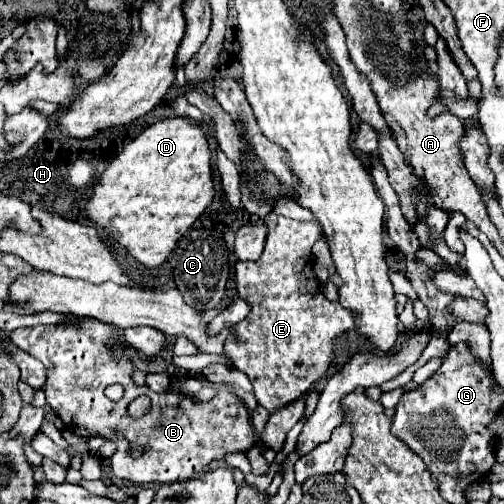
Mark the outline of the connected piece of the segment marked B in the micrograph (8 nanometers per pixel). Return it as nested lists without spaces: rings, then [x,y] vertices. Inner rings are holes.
[[[82,321],[78,323],[68,323],[68,325],[34,325],[34,327],[20,327],[14,333],[10,333],[10,339],[14,345],[18,345],[22,351],[30,353],[32,357],[40,359],[46,367],[46,383],[44,383],[44,393],[46,393],[46,403],[52,407],[52,411],[64,421],[66,429],[72,431],[74,435],[80,437],[104,437],[112,439],[114,433],[122,433],[124,439],[114,441],[118,445],[118,453],[112,455],[112,473],[118,479],[138,483],[138,485],[150,485],[150,483],[176,483],[176,481],[186,481],[198,477],[212,461],[222,461],[228,453],[248,453],[248,449],[254,445],[254,427],[250,421],[250,411],[244,405],[240,397],[236,397],[228,387],[220,389],[218,395],[208,401],[208,403],[194,403],[188,395],[180,391],[164,391],[164,393],[152,393],[144,389],[134,389],[134,383],[130,379],[130,373],[134,371],[134,365],[122,357],[126,349],[114,347],[118,361],[112,359],[110,351],[104,347],[106,341],[114,343],[108,333],[112,333],[116,327],[114,325],[102,325],[100,321]],[[112,383],[120,383],[126,391],[120,401],[110,401],[104,395],[104,389]],[[138,395],[150,397],[150,411],[138,419],[128,415],[128,405],[132,399]],[[132,445],[142,445],[146,453],[140,459],[132,459],[126,455],[126,449]]]

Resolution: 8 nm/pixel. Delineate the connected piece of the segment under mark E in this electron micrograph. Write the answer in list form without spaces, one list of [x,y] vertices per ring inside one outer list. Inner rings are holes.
[[[268,215],[268,239],[260,259],[238,261],[238,297],[250,305],[248,317],[226,337],[226,357],[248,375],[256,401],[270,413],[298,399],[332,363],[332,341],[350,333],[356,323],[350,311],[328,301],[312,269],[312,245],[322,237],[316,221],[294,221]]]

